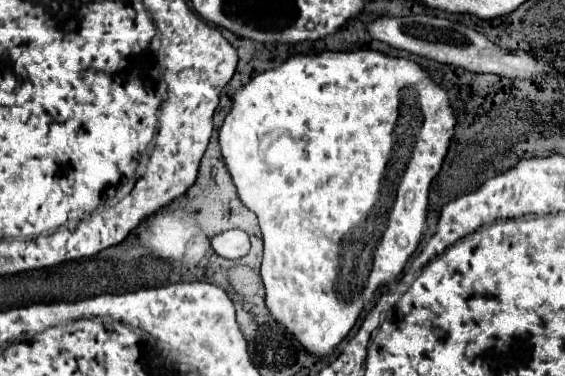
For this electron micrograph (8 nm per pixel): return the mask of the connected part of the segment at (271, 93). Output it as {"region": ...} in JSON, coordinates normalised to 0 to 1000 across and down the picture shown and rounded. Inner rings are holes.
{"region":[[[627,133],[627,138],[570,138],[570,144],[531,144],[510,154],[499,176],[464,191],[453,207],[446,207],[442,223],[435,223],[425,245],[414,255],[414,282],[407,303],[400,309],[393,340],[389,340],[389,394],[400,431],[404,457],[411,463],[411,479],[421,500],[421,521],[432,537],[439,559],[446,559],[464,606],[467,628],[467,691],[460,713],[460,734],[471,766],[471,814],[478,835],[556,947],[581,947],[591,936],[598,910],[612,899],[612,888],[630,862],[637,830],[644,824],[644,809],[662,793],[662,777],[676,761],[694,750],[722,697],[722,686],[740,660],[740,644],[747,633],[747,612],[754,601],[754,553],[758,553],[758,511],[768,468],[775,463],[786,410],[793,404],[793,378],[800,367],[807,314],[804,293],[793,277],[793,250],[782,239],[772,218],[758,207],[758,197],[736,170],[719,154],[694,154],[680,149],[662,133]],[[651,335],[722,335],[722,346],[664,346]],[[503,340],[513,351],[513,378],[520,383],[524,420],[503,431],[499,441],[478,452],[464,431],[457,410],[460,372],[471,351]]]}

